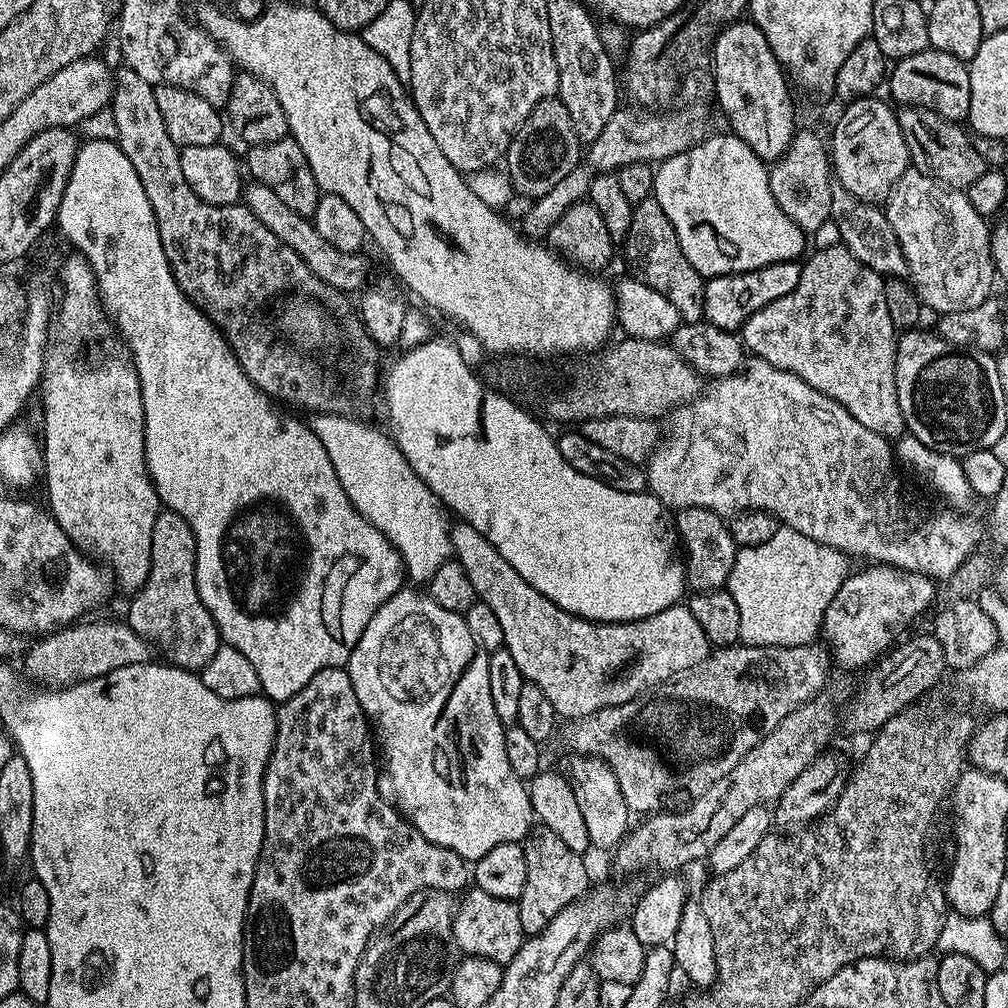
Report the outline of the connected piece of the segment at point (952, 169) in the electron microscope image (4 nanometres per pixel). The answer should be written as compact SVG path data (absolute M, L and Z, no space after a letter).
M918 106L897 107L896 117L902 126L902 138L906 138L908 154L915 167L927 170L932 179L957 190L967 190L970 182L982 178L986 170L984 156L978 149L972 148L973 137L959 123L934 114L934 110Z

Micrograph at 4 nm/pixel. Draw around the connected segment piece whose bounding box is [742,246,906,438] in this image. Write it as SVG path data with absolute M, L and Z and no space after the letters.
M845 246L817 248L811 254L812 257L809 255L803 261L798 286L794 286L786 298L778 298L770 302L770 306L762 306L762 310L744 324L743 346L755 359L778 366L781 374L802 378L802 382L834 398L834 402L854 414L866 430L874 430L874 434L885 438L900 438L905 435L906 429L896 393L898 330L894 322L890 322L886 307L885 277L860 262Z

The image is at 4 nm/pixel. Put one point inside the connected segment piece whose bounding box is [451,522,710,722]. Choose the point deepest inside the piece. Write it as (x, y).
(583, 666)

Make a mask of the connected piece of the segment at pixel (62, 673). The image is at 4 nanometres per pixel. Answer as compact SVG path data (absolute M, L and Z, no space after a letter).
M77 622L68 625L67 628L57 628L56 631L39 637L33 643L36 645L24 656L25 669L23 668L23 671L29 681L40 686L47 686L52 690L67 688L70 684L105 676L122 666L146 664L153 659L153 645L140 637L126 622L120 622L120 624L84 623L88 622Z

